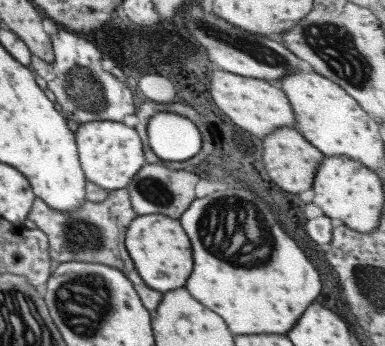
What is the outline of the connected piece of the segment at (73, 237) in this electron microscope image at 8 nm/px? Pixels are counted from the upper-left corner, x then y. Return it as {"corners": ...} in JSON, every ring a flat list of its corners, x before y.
{"corners":[[125,188,107,191,102,202,84,201,69,213,51,209,41,198,35,197,28,211,27,218,34,222,36,229,41,230,47,236,49,246,48,256,54,262,87,262,114,266,126,274,126,278,132,282,134,290,138,292,142,306,146,310,154,310,160,296,158,292,144,286,144,282,138,278,126,250,124,250,124,232,128,222,137,214,132,210,129,196]]}

